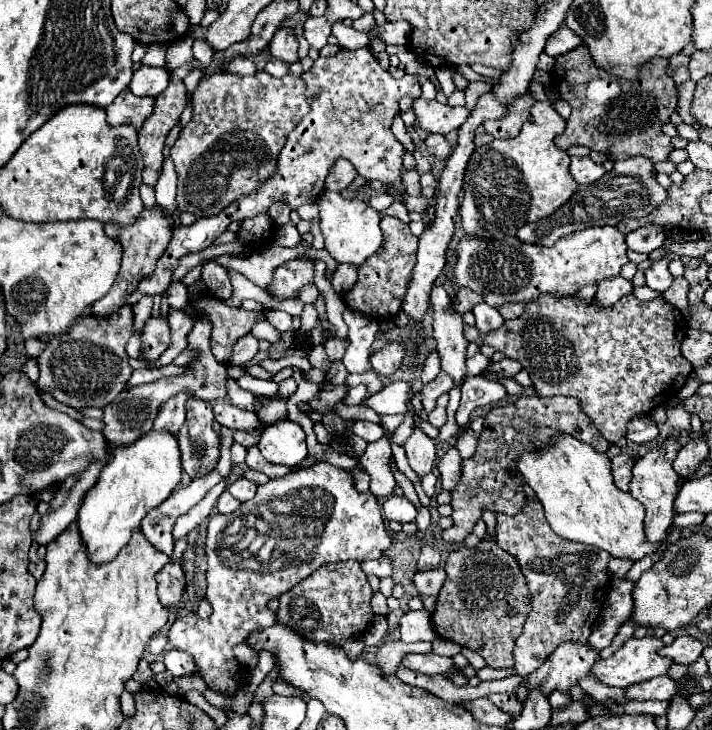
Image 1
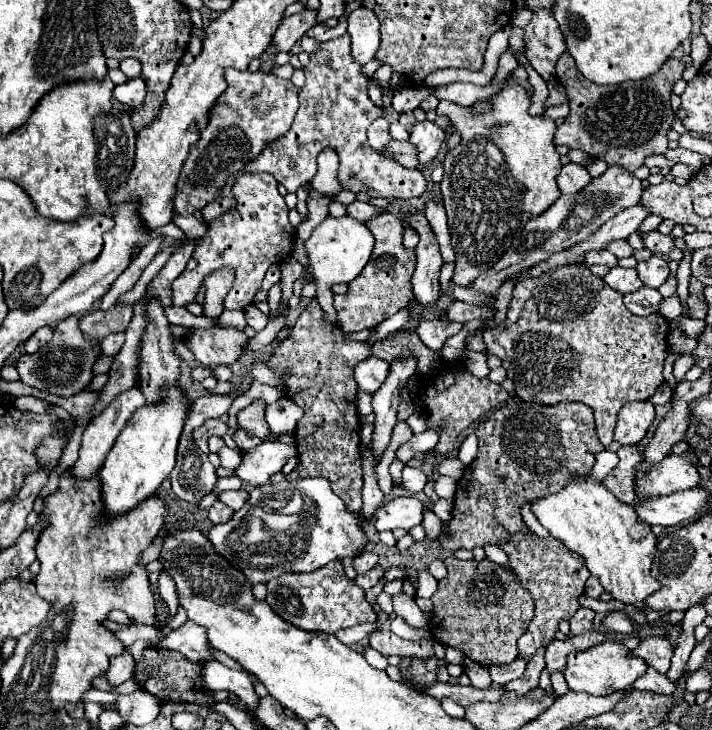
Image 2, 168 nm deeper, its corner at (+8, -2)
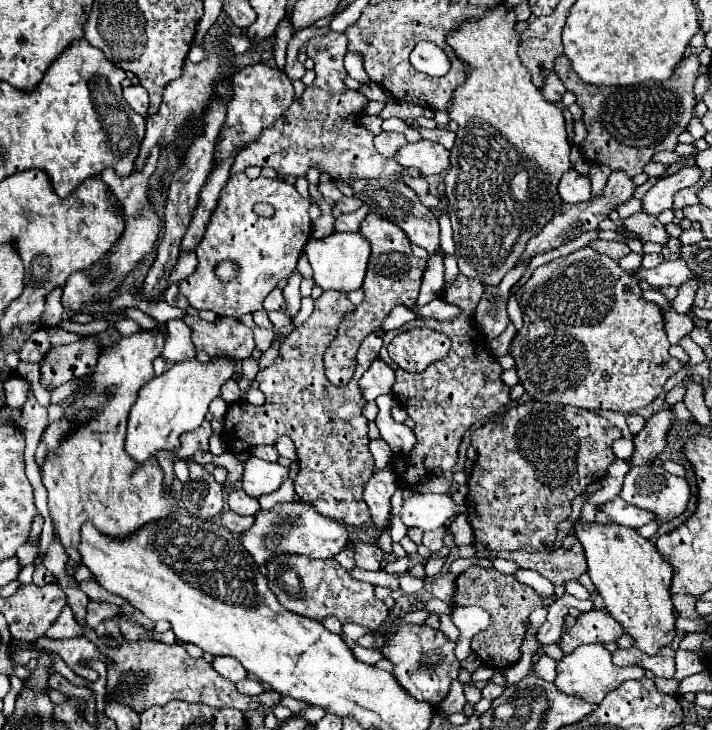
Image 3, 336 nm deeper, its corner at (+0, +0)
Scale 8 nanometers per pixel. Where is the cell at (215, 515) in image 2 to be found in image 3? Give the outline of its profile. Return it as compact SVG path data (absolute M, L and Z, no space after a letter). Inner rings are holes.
M226 510L220 520L222 520L222 526L234 534L242 534L254 524L254 516L240 516L240 514L234 514L232 510Z

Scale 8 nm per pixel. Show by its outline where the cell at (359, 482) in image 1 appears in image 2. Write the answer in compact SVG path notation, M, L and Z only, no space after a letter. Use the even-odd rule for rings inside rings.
M310 302L298 316L296 326L284 342L270 350L268 366L276 372L292 368L286 378L286 396L304 408L304 416L296 426L296 446L298 446L298 466L286 476L286 480L326 476L332 482L332 490L346 502L350 512L360 512L362 508L362 468L360 468L360 420L356 410L356 384L352 380L354 366L370 356L370 348L364 342L350 342L344 338L340 328L326 324L322 320L322 310L318 302Z

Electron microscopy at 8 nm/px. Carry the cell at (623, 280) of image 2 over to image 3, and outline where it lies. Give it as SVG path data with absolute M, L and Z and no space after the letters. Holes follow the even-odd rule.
M682 258L676 260L664 260L660 266L652 268L652 270L644 270L638 268L638 274L652 286L652 288L662 288L662 286L682 286L690 280L694 280L696 276L688 270L686 262Z

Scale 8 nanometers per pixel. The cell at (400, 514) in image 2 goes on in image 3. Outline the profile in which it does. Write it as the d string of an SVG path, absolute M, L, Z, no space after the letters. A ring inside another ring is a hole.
M414 494L404 500L400 518L406 526L420 530L436 530L448 526L458 514L464 514L464 504L458 504L448 494Z

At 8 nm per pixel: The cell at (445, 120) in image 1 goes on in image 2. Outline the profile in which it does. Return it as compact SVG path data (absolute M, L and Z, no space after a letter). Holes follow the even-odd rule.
M430 120L416 122L410 134L410 142L418 148L420 164L430 164L436 158L436 154L440 152L444 140L446 140L446 132Z

